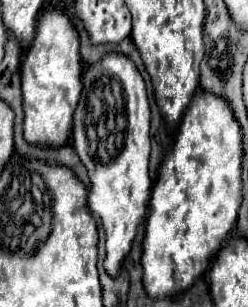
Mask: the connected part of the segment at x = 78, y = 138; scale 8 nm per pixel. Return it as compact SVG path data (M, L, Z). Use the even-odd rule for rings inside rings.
M108 55L98 65L86 67L82 81L84 91L74 115L72 145L88 169L88 207L100 217L106 231L104 269L110 277L118 277L136 231L146 219L152 191L148 175L150 107L146 85L134 63L122 55Z

